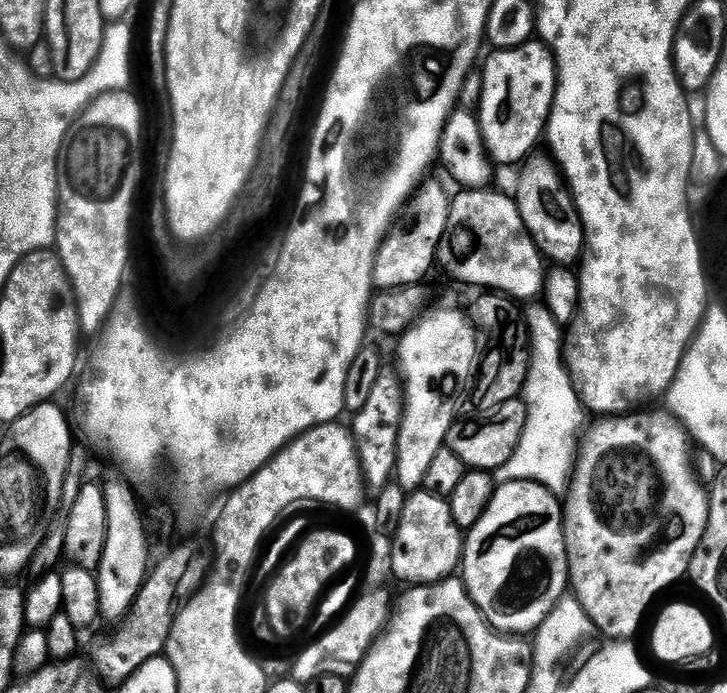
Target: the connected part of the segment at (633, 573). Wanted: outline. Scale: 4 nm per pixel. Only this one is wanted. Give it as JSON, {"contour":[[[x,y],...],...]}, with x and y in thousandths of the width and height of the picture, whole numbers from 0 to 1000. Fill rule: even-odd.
{"contour":[[[875,592],[868,597],[849,597],[845,600],[831,600],[829,603],[821,605],[825,606],[820,613],[816,615],[814,619],[810,620],[809,625],[805,622],[802,625],[801,633],[795,641],[795,657],[791,661],[791,674],[790,684],[784,693],[784,707],[788,707],[787,711],[783,709],[780,711],[781,723],[777,720],[774,723],[773,732],[776,736],[776,781],[779,782],[779,794],[781,795],[781,834],[784,838],[784,854],[790,864],[794,866],[795,870],[801,874],[801,880],[806,885],[810,892],[817,898],[817,903],[825,908],[829,916],[845,922],[845,924],[862,924],[868,925],[871,922],[869,916],[873,915],[875,911],[880,906],[880,899],[886,895],[886,887],[891,883],[891,876],[897,872],[897,864],[901,863],[902,859],[906,857],[912,848],[919,848],[923,843],[930,843],[935,835],[945,833],[948,830],[950,817],[952,817],[952,802],[960,794],[960,788],[966,782],[966,771],[971,771],[971,759],[974,758],[974,711],[975,706],[972,703],[968,704],[963,700],[963,693],[957,688],[957,681],[952,677],[952,646],[953,642],[949,639],[949,631],[946,628],[945,618],[941,616],[939,612],[935,610],[934,606],[930,605],[928,600],[924,599],[923,595],[917,592],[909,592],[909,595],[880,595],[886,592]],[[806,687],[806,707],[803,710],[803,722],[801,722],[801,716],[798,713],[801,707],[801,693],[799,690]]]}

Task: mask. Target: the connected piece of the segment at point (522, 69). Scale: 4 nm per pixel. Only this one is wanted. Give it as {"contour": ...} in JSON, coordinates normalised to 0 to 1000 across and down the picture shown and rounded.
{"contour":[[[728,61],[711,69],[689,69],[675,76],[678,81],[663,94],[666,128],[657,157],[657,172],[666,215],[684,238],[719,238],[733,224],[737,206],[744,206],[754,183],[754,169],[759,166],[759,149],[765,140],[765,84],[758,69],[747,61]]]}

